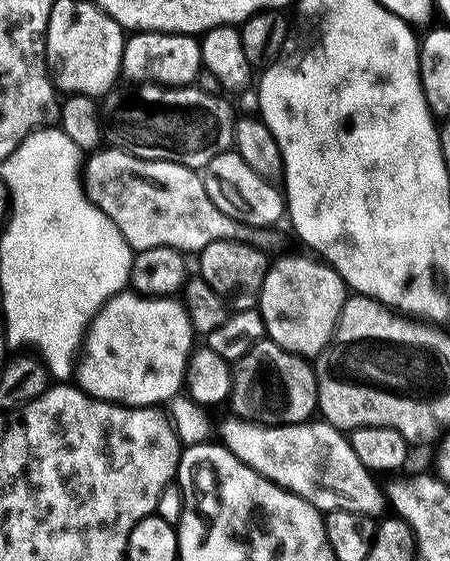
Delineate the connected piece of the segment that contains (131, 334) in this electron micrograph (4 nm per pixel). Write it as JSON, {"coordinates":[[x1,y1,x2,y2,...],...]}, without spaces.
{"coordinates":[[133,291,117,293,87,328,76,365,76,384,83,393,101,401,161,406,183,392,186,360,194,340,196,334,181,300,147,299]]}

